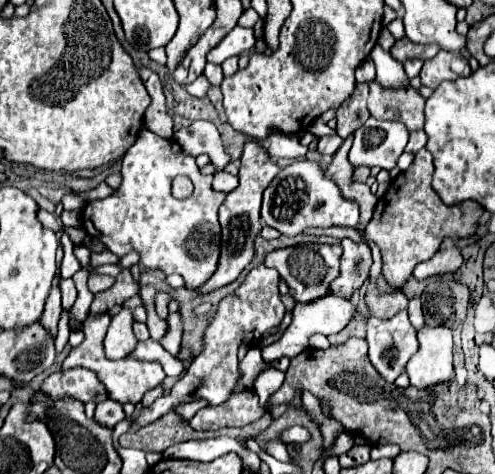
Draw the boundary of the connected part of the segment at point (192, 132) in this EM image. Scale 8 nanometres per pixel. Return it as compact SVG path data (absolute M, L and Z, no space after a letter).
M191 122L189 126L181 128L175 132L173 136L185 154L189 156L199 156L199 154L207 154L211 158L211 162L215 162L217 172L225 168L225 164L231 162L231 158L227 156L223 144L221 144L221 136L215 128L215 124L211 122Z

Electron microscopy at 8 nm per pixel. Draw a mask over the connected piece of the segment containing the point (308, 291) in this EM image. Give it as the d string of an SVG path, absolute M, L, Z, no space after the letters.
M299 244L269 252L265 258L265 266L273 266L281 274L281 278L291 288L295 302L311 302L327 294L327 286L339 274L341 252L341 244Z

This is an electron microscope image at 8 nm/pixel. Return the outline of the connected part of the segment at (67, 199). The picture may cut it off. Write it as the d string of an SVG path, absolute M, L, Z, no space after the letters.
M65 194L63 196L63 208L65 210L73 210L73 212L83 212L83 206L85 206L85 202L79 198L79 196L75 196L75 194Z

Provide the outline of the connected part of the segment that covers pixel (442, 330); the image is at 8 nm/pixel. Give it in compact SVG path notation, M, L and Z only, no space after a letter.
M447 326L421 328L417 332L419 350L407 362L411 386L425 390L455 378L453 372L453 336Z

